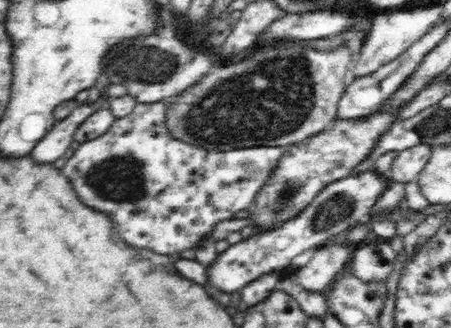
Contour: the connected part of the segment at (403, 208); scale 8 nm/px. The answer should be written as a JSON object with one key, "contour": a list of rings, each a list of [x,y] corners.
{"contour":[[[390,179],[389,184],[376,198],[376,203],[369,209],[367,219],[371,221],[394,221],[396,224],[404,219],[411,209],[405,204],[404,184]]]}

